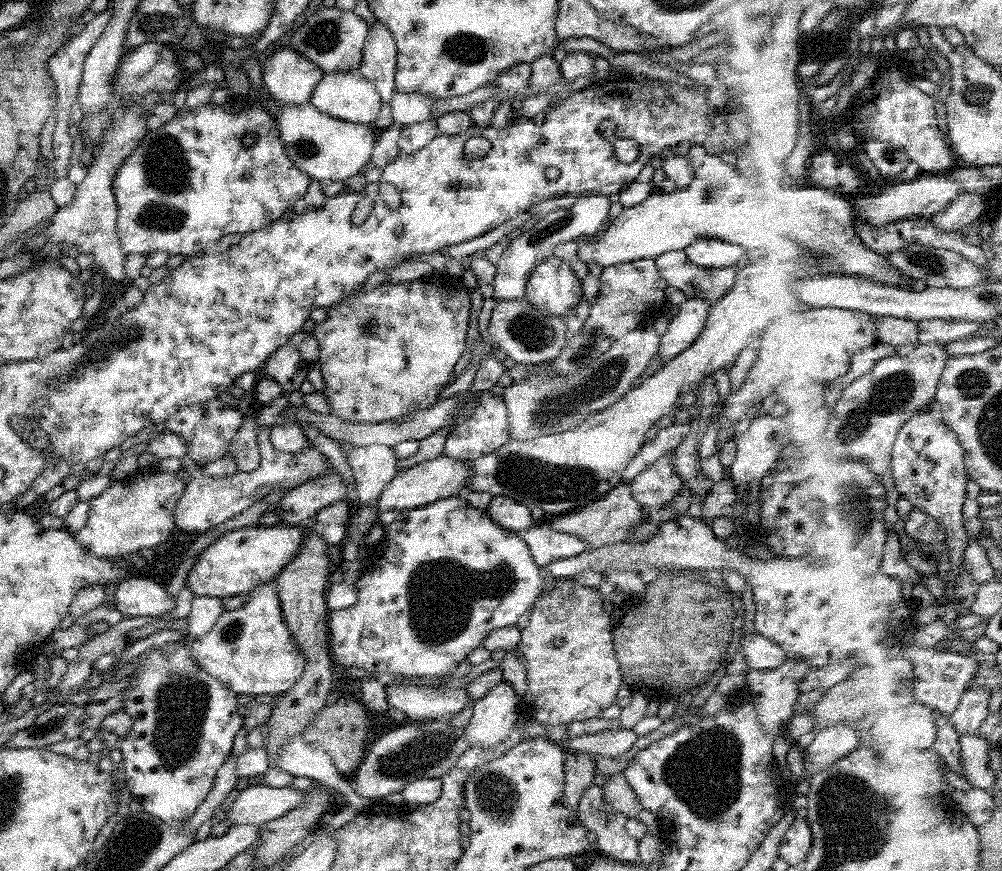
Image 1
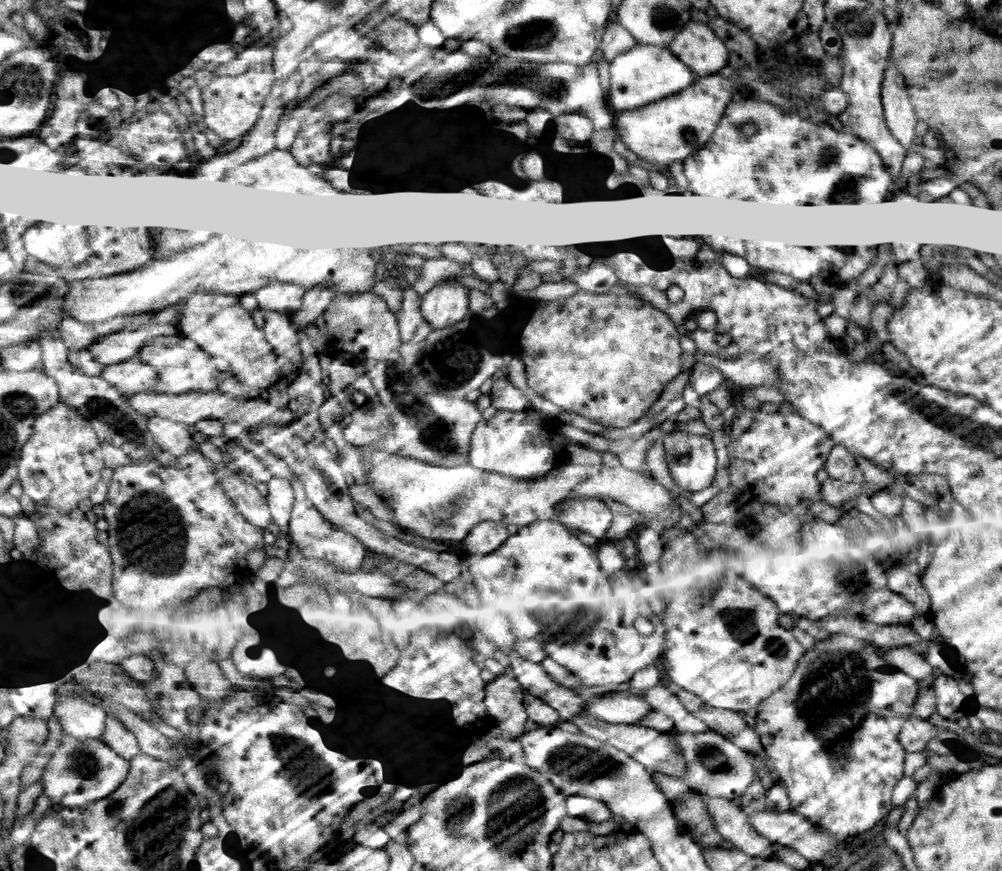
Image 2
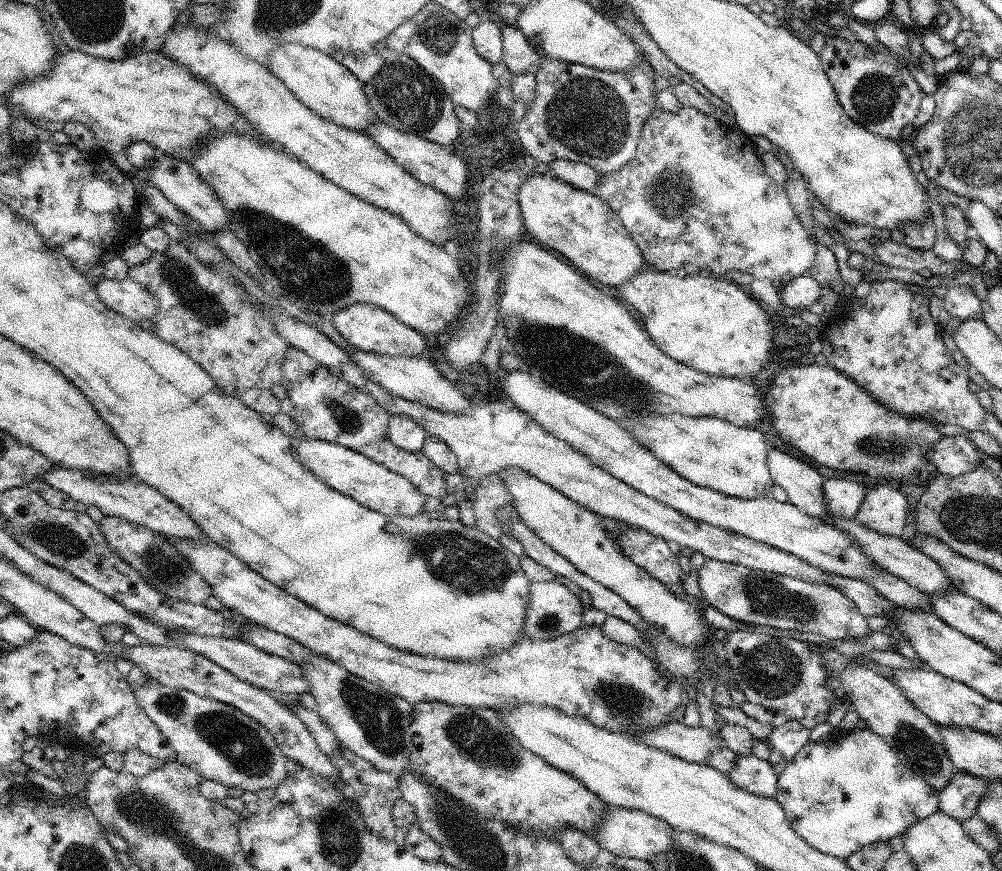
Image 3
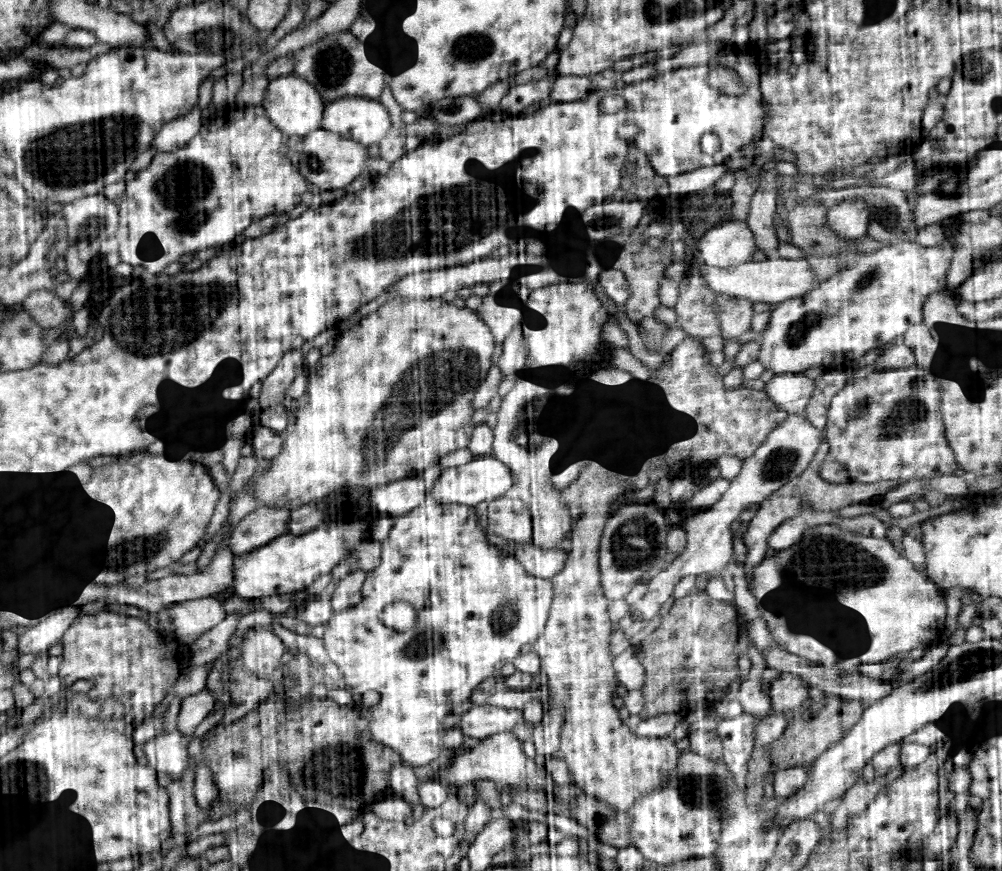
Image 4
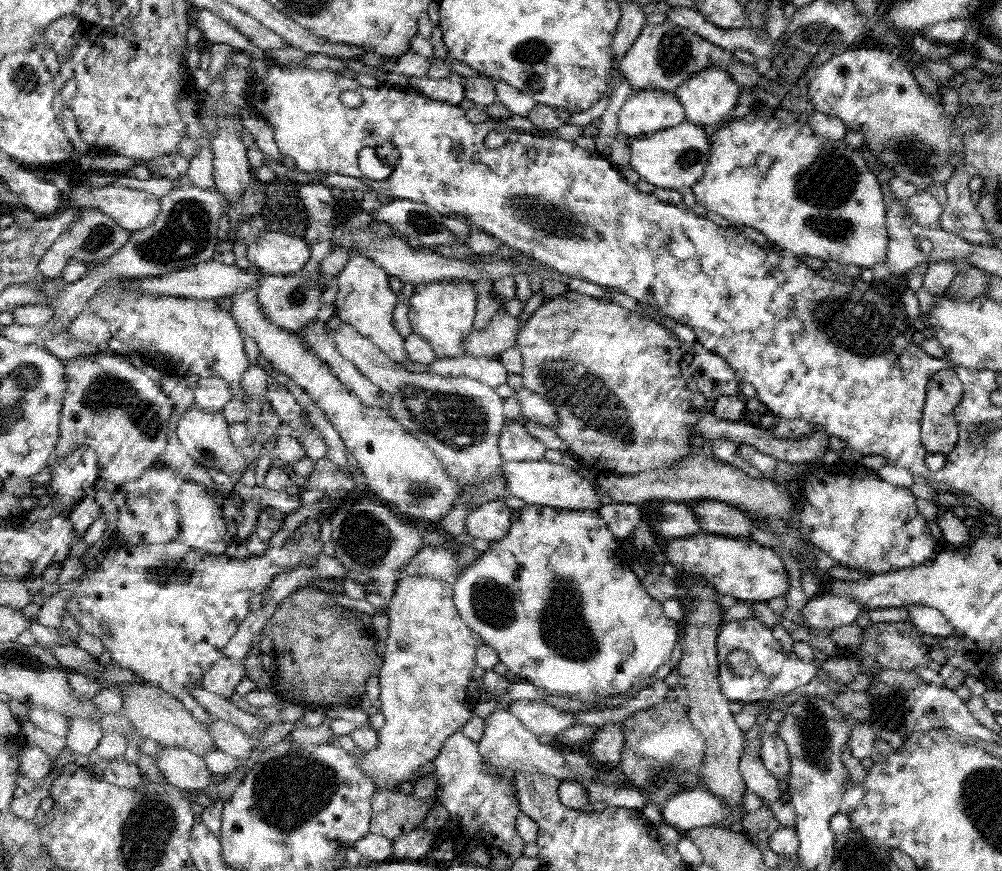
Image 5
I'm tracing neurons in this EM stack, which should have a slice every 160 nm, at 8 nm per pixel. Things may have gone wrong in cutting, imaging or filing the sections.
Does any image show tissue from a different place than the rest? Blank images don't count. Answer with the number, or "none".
3

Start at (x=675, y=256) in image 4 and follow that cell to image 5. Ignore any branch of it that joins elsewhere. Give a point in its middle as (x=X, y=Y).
(x=365, y=300)

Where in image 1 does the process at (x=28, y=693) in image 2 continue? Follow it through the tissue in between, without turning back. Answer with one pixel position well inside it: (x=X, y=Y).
(x=974, y=707)

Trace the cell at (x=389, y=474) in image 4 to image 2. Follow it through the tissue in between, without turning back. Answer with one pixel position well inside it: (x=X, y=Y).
(x=609, y=355)

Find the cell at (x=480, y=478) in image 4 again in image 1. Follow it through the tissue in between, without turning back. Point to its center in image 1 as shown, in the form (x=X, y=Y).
(x=443, y=477)

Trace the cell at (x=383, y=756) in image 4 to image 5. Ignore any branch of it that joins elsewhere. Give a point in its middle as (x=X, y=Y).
(x=663, y=753)

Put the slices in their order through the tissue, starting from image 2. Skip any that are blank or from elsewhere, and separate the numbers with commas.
2, 1, 5, 4

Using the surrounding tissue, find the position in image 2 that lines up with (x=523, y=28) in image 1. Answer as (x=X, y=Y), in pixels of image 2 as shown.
(x=468, y=16)

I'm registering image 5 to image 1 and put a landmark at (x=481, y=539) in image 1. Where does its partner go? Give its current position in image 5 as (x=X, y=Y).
(x=518, y=547)

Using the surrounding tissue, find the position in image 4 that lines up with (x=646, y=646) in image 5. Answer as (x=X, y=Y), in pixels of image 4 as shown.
(x=355, y=646)

